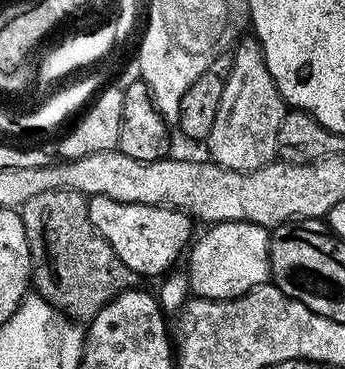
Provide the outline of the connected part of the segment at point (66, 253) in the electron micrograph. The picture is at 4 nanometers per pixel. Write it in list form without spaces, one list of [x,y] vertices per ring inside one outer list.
[[[48,190],[44,194],[36,194],[36,198],[28,198],[20,210],[24,234],[28,234],[33,287],[37,295],[75,322],[88,322],[97,312],[104,310],[104,306],[108,306],[108,302],[112,302],[118,293],[127,292],[136,284],[135,273],[116,256],[116,250],[112,250],[112,246],[108,246],[108,242],[104,242],[104,238],[92,226],[87,203],[87,197],[80,192]]]

